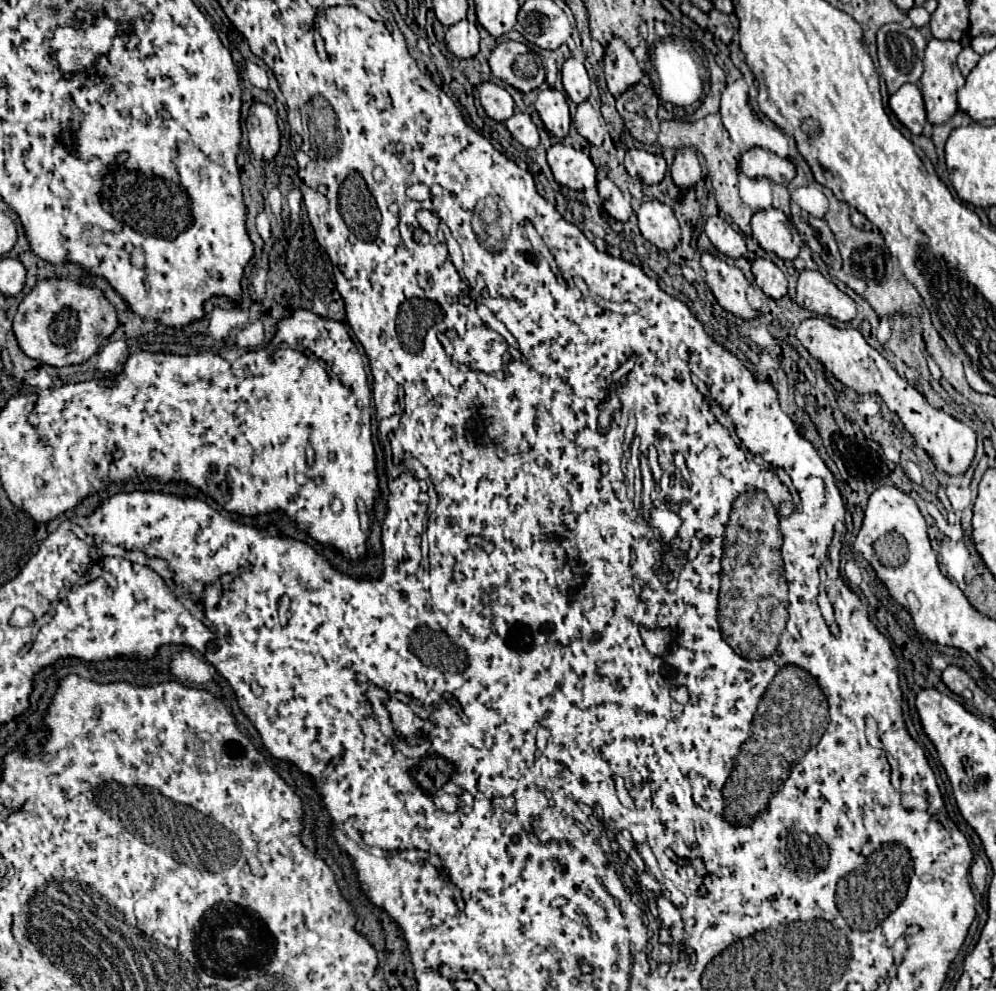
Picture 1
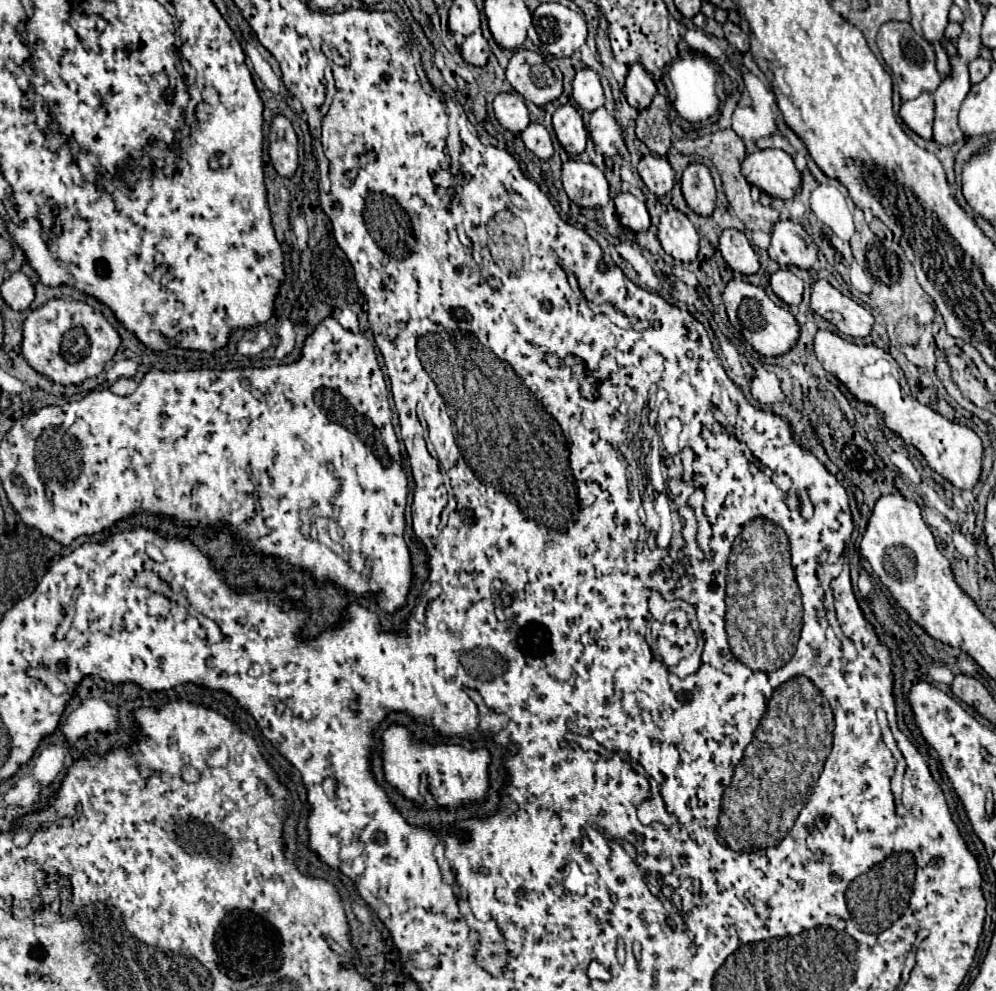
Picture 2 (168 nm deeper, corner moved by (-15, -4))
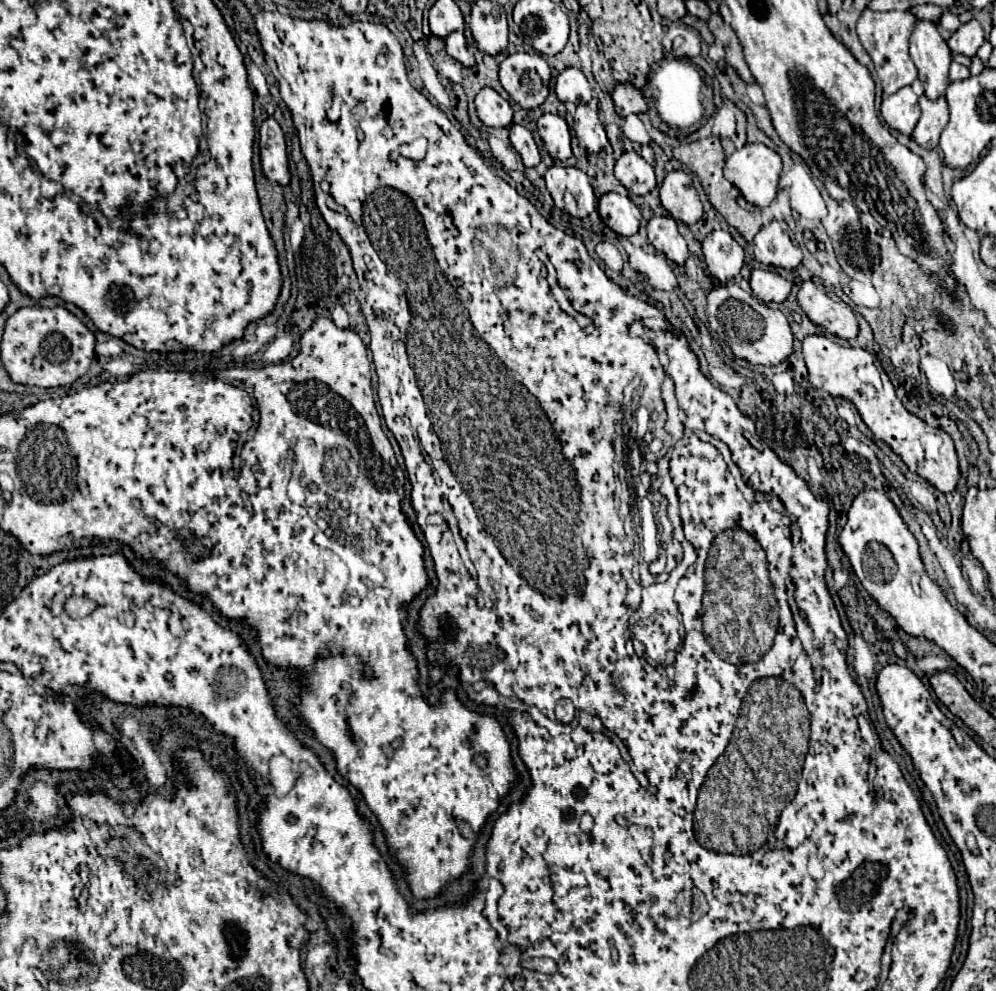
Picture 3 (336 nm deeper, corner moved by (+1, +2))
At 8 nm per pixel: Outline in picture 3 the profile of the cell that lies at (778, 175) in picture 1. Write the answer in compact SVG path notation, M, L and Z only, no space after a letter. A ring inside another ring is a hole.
M746 143L742 149L736 149L724 165L724 177L738 187L738 191L742 193L742 197L756 205L756 207L766 207L774 201L776 191L778 191L778 179L780 179L780 171L782 171L782 159L780 155L766 147L764 143Z

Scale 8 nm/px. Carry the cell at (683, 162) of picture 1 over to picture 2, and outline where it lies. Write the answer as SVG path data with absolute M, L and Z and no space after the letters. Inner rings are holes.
M702 163L688 165L682 173L680 187L682 187L682 195L688 203L688 207L694 213L698 213L702 217L712 215L714 205L716 205L716 189L714 189L714 181L712 181L712 175L706 165L702 165Z

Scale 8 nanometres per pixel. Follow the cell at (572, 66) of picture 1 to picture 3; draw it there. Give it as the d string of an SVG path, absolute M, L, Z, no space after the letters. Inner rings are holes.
M566 67L556 77L556 95L562 103L588 103L592 99L592 89L584 73L576 67Z

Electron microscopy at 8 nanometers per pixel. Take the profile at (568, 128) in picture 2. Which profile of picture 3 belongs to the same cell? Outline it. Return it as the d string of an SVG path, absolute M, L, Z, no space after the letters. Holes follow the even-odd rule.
M544 113L538 119L538 133L544 141L544 147L552 155L552 159L562 161L572 155L570 149L570 127L566 119L556 113Z

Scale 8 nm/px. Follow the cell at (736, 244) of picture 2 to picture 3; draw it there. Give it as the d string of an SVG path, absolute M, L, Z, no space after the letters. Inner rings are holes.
M716 229L702 241L704 261L712 277L720 283L736 277L744 265L744 249L726 229Z

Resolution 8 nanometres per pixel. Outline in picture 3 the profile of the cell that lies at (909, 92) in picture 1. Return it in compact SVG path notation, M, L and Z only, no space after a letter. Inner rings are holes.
M904 87L898 93L882 101L882 117L890 129L896 129L904 135L912 135L916 121L920 119L918 95L912 87Z

